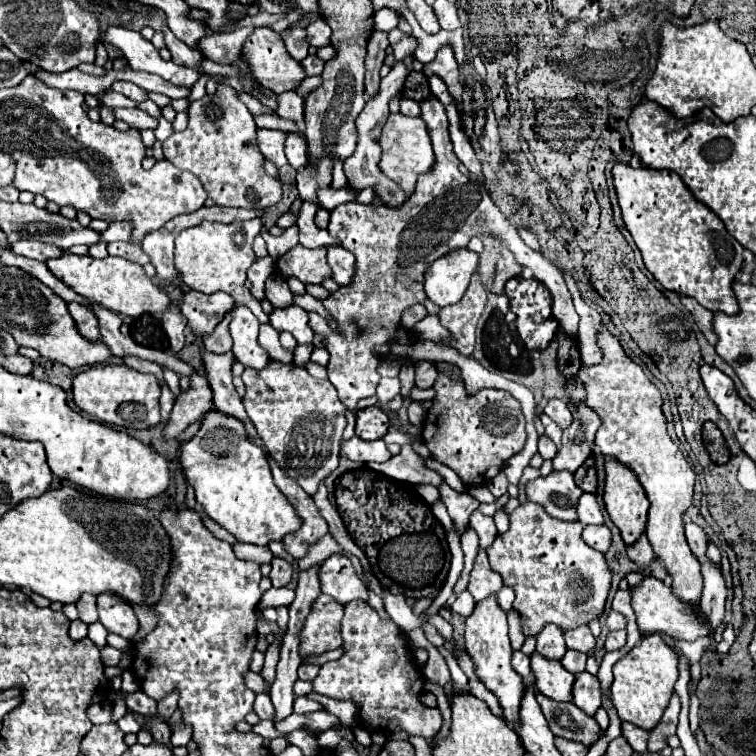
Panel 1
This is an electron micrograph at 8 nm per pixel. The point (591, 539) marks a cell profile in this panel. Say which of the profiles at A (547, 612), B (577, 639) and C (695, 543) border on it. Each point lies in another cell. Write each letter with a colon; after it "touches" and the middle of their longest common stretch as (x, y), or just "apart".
A: touches (588, 544)
B: apart
C: apart

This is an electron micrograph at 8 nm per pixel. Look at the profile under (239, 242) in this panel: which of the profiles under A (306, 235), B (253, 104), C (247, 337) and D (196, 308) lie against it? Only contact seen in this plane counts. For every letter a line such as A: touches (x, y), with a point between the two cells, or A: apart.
A: apart
B: apart
C: touches (250, 310)
D: touches (215, 292)

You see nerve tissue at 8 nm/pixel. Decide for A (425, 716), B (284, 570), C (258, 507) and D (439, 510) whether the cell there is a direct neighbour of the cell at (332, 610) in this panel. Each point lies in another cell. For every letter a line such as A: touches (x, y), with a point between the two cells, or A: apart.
A: touches (340, 627)
B: apart
C: apart
D: apart

